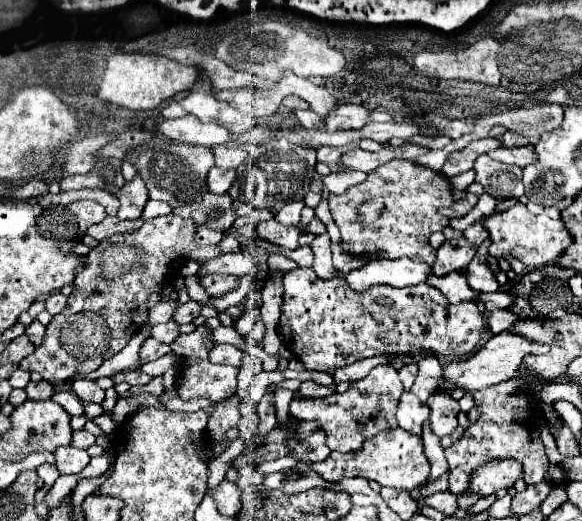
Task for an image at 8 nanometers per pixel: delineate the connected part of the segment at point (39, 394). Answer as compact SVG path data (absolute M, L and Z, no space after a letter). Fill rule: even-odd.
M42 380L42 382L30 382L24 390L30 400L48 400L54 392L54 386L48 384L46 380Z

